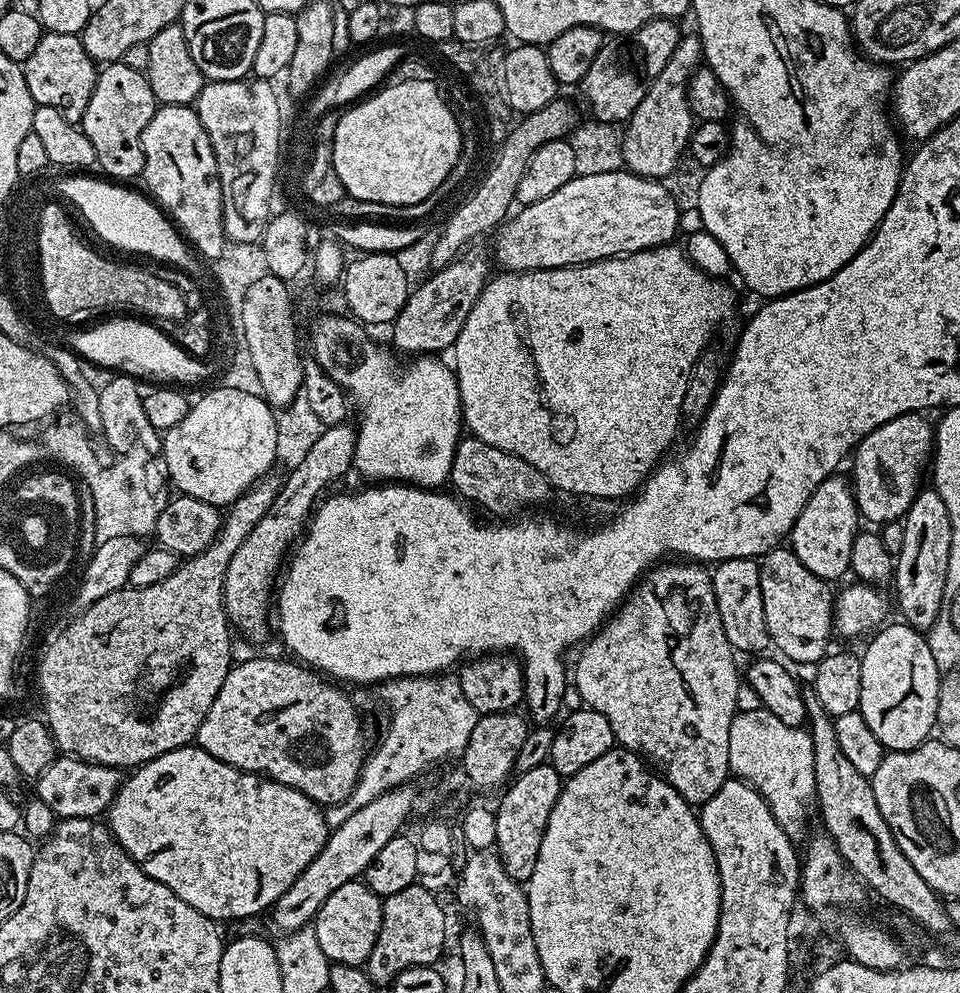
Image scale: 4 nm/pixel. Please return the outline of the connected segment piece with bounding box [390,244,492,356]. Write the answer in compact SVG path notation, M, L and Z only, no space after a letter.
M479 244L471 245L465 249L460 256L456 257L451 263L442 269L437 269L432 276L426 279L417 289L416 287L409 293L406 303L398 314L391 326L392 345L399 353L406 352L408 356L425 354L438 354L440 350L451 349L457 340L458 334L465 324L470 310L476 305L477 298L481 296L482 290L490 279L490 254Z

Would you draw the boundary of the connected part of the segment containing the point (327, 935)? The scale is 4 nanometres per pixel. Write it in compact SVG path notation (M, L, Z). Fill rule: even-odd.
M357 878L338 886L338 890L334 890L334 894L330 894L326 902L322 902L314 921L318 943L329 962L363 965L370 950L374 948L383 909L382 897L374 894L374 890L370 890L370 886L363 879Z

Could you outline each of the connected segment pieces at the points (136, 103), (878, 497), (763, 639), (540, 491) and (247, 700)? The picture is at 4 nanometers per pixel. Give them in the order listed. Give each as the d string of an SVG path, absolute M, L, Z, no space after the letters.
M113 62L99 69L94 94L90 94L90 106L86 106L86 114L82 127L86 138L94 145L96 162L105 177L116 182L132 182L144 171L144 151L142 150L142 134L154 118L158 105L154 98L154 90L150 90L147 75L138 70L130 70L123 62Z
M907 412L904 416L894 418L882 426L878 426L864 440L861 440L854 449L852 460L852 476L850 483L852 492L856 495L856 509L861 517L868 520L869 525L883 526L892 520L900 520L910 510L914 498L921 492L920 479L925 479L926 469L930 464L930 457L934 452L934 428L928 424L927 415L919 412Z
M730 558L721 560L711 569L714 596L718 602L718 612L722 618L722 630L726 630L726 638L730 646L737 653L756 652L752 654L764 654L770 648L768 639L768 627L766 626L766 610L762 610L762 578L760 577L760 565L755 559Z
M471 434L465 435L454 450L450 484L457 488L455 491L465 501L477 500L492 512L512 512L515 508L536 504L550 493L548 481L541 472L534 470L534 466L530 466L530 462L498 450Z
M261 654L257 660L244 660L241 664L240 661L233 663L232 669L226 674L226 682L222 682L222 690L218 690L218 698L214 698L214 706L210 706L206 718L202 718L202 726L196 731L195 743L202 750L214 754L214 758L235 768L240 768L244 772L255 772L257 776L266 776L270 780L276 780L279 784L290 786L294 790L306 794L316 804L321 806L340 804L350 798L364 765L366 747L364 748L364 732L360 729L360 716L356 713L351 698L343 692L343 690L345 691L343 687L337 686L331 679L325 678L321 673L299 662L284 659L269 658L267 655Z

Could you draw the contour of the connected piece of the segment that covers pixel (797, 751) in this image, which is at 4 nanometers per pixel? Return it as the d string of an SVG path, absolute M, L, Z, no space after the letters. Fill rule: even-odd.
M755 706L737 711L730 722L729 773L749 784L770 806L770 814L782 826L785 834L799 838L808 824L808 807L813 807L816 795L814 778L814 746L811 731L786 726L774 718L770 710Z

